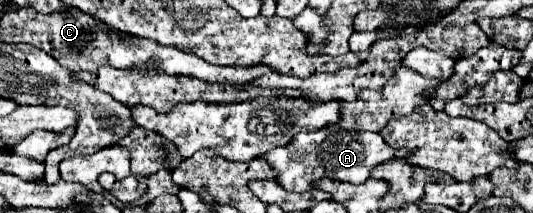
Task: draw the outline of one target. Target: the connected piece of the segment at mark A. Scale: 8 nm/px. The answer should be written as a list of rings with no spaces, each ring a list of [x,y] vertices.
[[[322,128],[314,132],[298,132],[292,138],[292,142],[288,142],[286,146],[272,148],[260,158],[264,158],[278,172],[276,182],[284,190],[306,192],[312,188],[312,182],[320,178],[360,184],[370,178],[370,172],[376,164],[404,156],[406,150],[390,148],[376,132],[360,132],[360,130],[342,132],[342,128]]]

